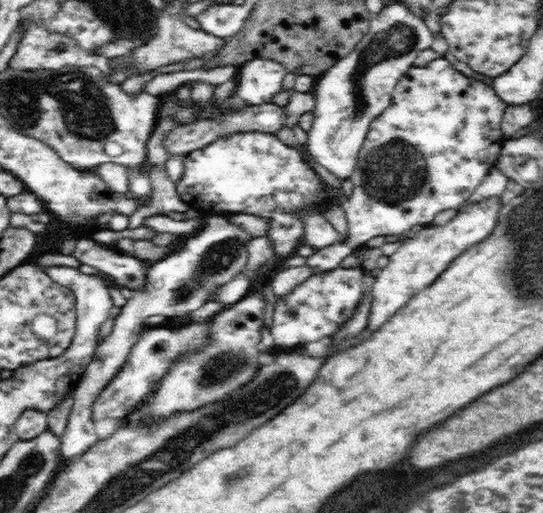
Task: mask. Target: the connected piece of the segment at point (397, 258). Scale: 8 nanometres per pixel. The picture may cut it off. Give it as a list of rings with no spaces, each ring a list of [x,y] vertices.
[[[493,196],[471,205],[465,205],[458,211],[460,214],[456,214],[448,224],[424,228],[416,238],[407,238],[406,242],[400,246],[400,250],[390,256],[388,266],[385,266],[384,270],[380,272],[380,276],[374,280],[371,294],[372,310],[370,310],[370,318],[368,318],[370,330],[376,330],[378,326],[382,326],[418,290],[430,287],[456,256],[460,256],[472,244],[478,244],[484,238],[488,238],[498,222],[498,212],[500,212],[503,201],[505,198]]]

